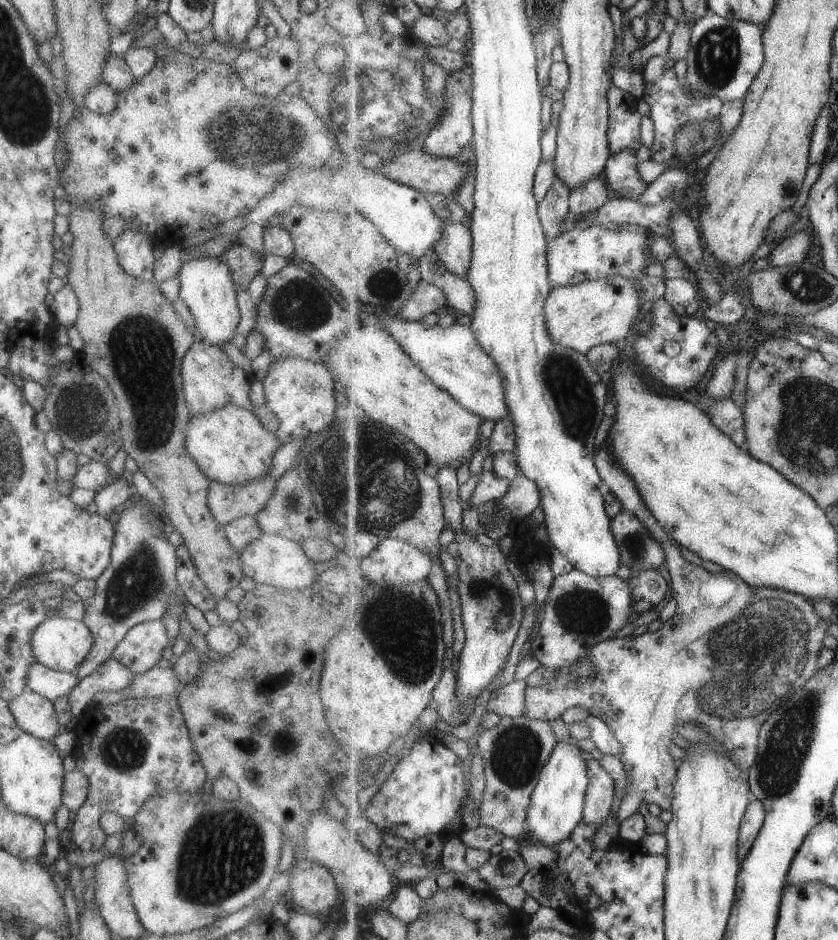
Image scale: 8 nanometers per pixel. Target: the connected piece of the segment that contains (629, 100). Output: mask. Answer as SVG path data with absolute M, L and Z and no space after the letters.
M611 87L610 102L610 149L611 154L623 150L637 150L643 145L641 140L641 112L637 110L637 99L628 92Z

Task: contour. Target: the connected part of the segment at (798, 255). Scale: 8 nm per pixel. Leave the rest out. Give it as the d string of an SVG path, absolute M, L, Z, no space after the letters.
M804 230L797 231L790 237L784 238L771 249L769 254L769 266L785 266L805 261L811 244L811 238Z

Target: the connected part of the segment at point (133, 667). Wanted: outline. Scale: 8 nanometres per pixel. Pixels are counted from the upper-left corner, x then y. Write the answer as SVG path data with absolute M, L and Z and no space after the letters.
M143 621L127 630L111 657L129 672L141 674L157 665L162 650L167 646L170 646L170 642L163 621Z

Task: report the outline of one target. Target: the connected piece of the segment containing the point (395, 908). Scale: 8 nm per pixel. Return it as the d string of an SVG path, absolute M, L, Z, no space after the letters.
M398 884L392 899L385 904L389 914L393 914L397 920L403 920L405 924L413 924L419 920L423 900L415 892L414 884Z

